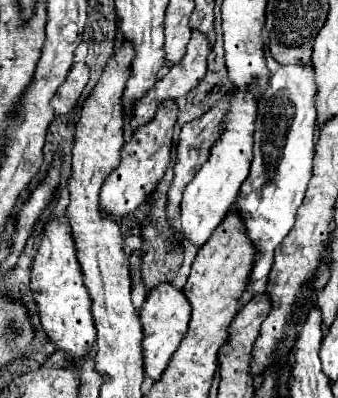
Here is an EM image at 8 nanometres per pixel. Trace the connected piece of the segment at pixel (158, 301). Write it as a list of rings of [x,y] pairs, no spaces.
[[[169,282],[159,284],[145,300],[145,304],[139,310],[139,322],[143,326],[143,368],[145,374],[157,382],[163,374],[163,370],[169,366],[169,360],[173,352],[177,350],[179,342],[187,334],[187,324],[189,324],[189,302],[183,298],[181,290],[175,290]]]

